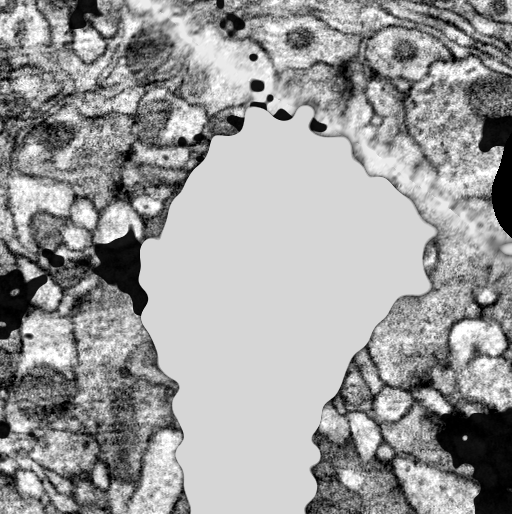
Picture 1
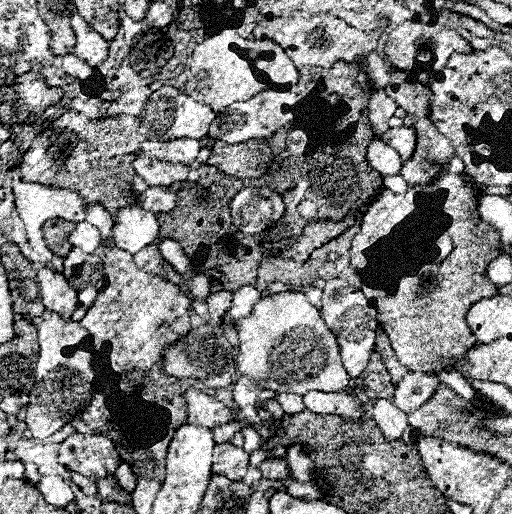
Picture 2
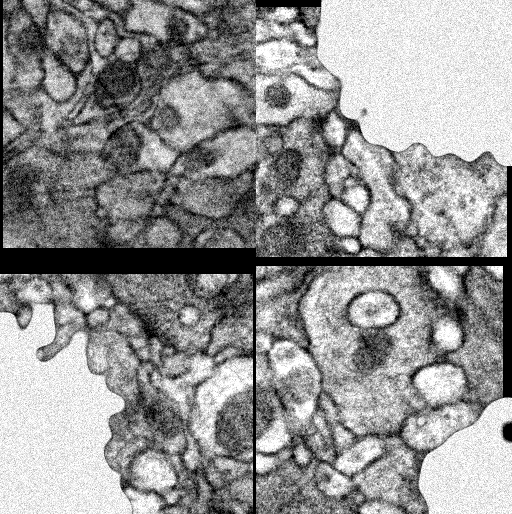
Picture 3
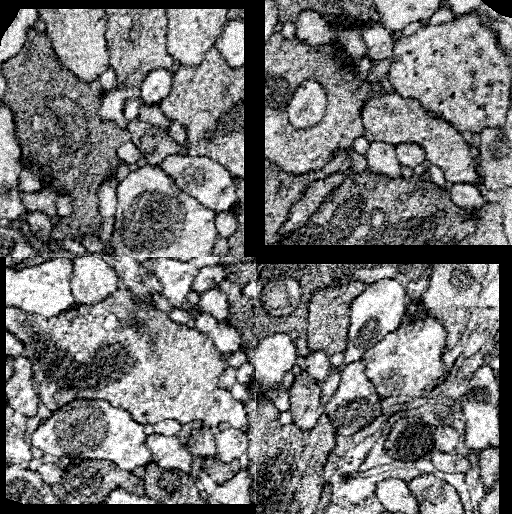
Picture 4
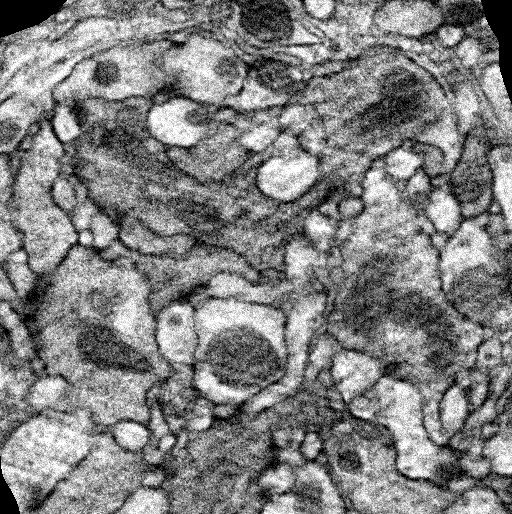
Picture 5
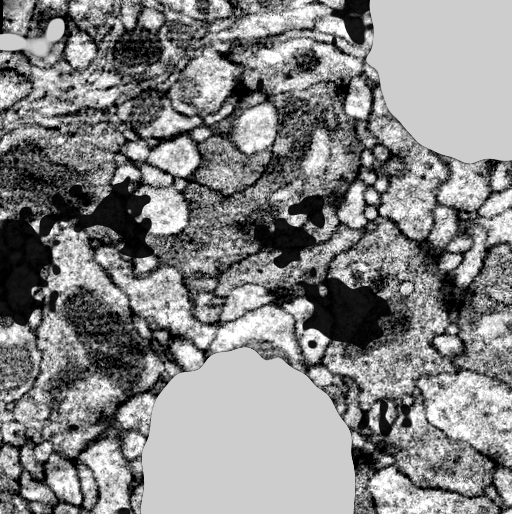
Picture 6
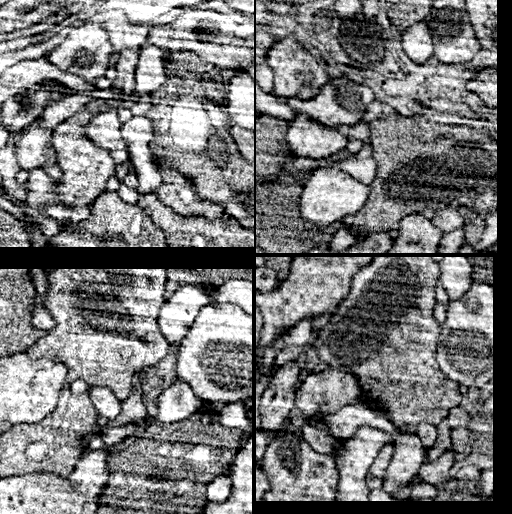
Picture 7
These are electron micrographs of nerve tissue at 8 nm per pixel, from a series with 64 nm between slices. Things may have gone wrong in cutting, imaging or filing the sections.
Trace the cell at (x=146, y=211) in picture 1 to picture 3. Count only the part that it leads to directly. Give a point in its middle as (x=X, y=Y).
(x=121, y=231)

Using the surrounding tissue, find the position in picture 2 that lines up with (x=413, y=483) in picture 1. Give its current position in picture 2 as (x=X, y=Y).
(x=440, y=467)

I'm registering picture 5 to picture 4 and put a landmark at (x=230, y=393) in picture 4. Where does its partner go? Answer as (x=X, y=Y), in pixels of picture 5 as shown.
(x=361, y=196)

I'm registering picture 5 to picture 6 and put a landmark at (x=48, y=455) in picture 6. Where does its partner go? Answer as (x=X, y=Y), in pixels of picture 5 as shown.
(x=462, y=381)

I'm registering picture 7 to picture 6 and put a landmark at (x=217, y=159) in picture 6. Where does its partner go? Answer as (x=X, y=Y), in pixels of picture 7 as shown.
(x=273, y=141)

